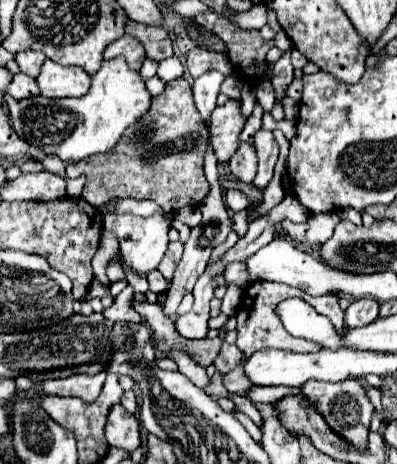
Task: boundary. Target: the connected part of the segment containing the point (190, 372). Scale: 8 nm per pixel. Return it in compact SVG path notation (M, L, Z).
M177 350L175 354L167 354L167 358L171 358L179 366L179 372L185 374L195 386L205 388L209 384L209 376L205 374L205 368L201 368L193 358L185 358L185 354L179 354Z

